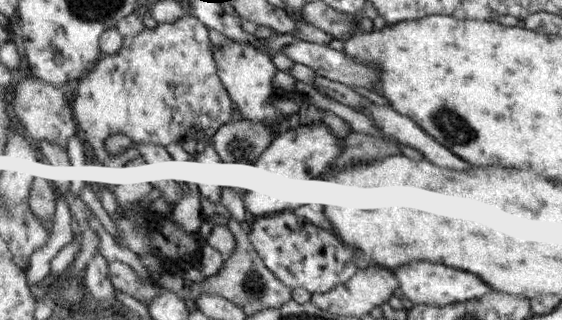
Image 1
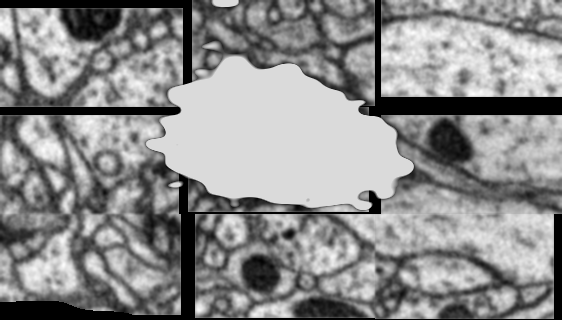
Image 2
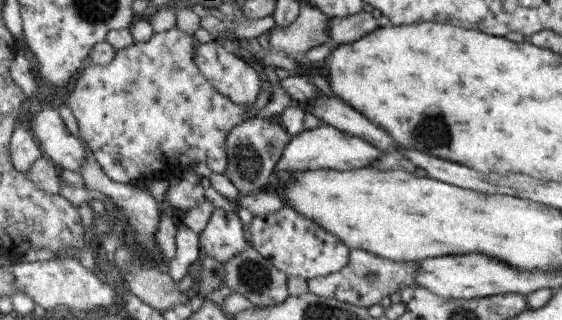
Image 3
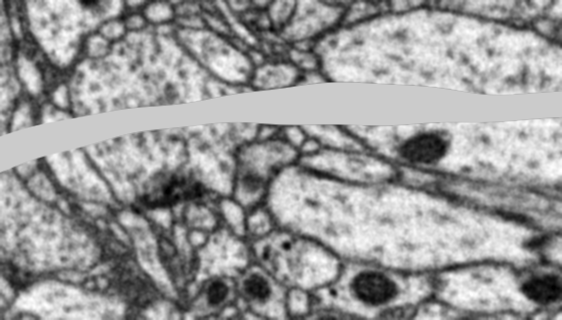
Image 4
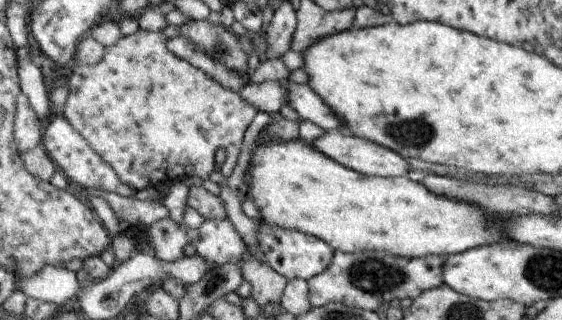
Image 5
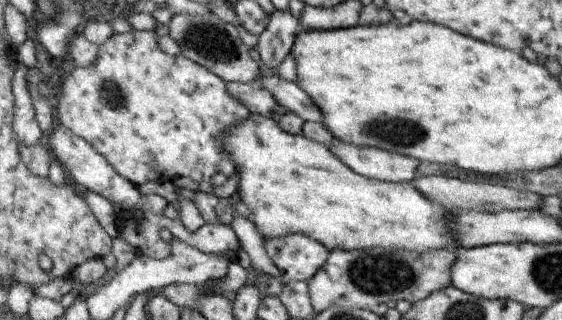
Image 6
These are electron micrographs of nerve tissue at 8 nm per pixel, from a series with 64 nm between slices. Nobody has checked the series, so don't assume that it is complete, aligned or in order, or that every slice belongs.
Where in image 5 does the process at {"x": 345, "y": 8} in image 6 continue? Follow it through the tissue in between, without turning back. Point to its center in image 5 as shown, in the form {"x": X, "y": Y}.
{"x": 314, "y": 23}

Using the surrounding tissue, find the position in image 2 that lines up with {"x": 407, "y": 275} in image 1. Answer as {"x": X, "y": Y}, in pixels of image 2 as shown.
{"x": 399, "y": 262}

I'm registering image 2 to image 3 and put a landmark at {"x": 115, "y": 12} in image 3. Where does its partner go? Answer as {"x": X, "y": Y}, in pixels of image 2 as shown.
{"x": 110, "y": 19}

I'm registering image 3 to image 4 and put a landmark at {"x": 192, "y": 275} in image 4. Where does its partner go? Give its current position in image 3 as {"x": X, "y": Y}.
{"x": 190, "y": 260}

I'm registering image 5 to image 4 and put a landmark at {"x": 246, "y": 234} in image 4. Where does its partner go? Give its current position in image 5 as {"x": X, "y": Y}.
{"x": 244, "y": 218}

